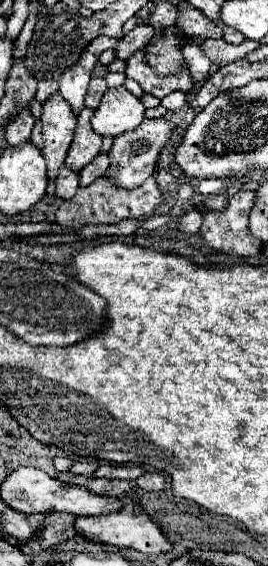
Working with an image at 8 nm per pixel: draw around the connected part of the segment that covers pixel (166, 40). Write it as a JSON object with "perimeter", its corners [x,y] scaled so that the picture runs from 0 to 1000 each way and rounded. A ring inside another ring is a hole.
{"perimeter":[[[604,49],[582,53],[560,78],[545,81],[552,95],[545,106],[552,113],[567,113],[567,124],[590,134],[642,134],[679,120],[679,92],[672,92],[672,57],[649,53],[634,57],[634,49]]]}

